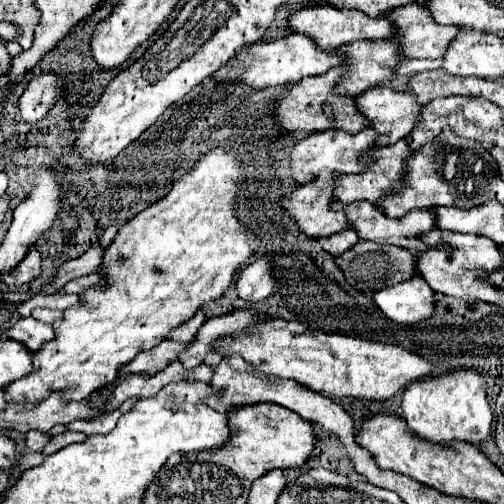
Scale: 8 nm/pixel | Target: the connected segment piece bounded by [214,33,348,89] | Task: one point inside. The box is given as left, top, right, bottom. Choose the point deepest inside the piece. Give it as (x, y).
(289, 60)

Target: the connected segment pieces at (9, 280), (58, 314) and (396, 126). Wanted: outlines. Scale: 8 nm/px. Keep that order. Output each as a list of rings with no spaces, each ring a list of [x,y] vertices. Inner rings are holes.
[[[32,247],[26,255],[26,259],[8,275],[2,275],[2,281],[6,285],[24,285],[24,283],[30,283],[34,279],[38,279],[42,273],[42,255],[36,247]]]
[[[34,309],[32,317],[38,319],[38,321],[42,321],[42,323],[52,325],[52,323],[60,321],[64,315],[62,315],[62,311],[54,311],[54,309]]]
[[[374,87],[372,91],[366,91],[356,97],[356,105],[378,131],[376,143],[380,147],[406,139],[418,125],[422,111],[422,105],[416,103],[416,95],[388,87]]]

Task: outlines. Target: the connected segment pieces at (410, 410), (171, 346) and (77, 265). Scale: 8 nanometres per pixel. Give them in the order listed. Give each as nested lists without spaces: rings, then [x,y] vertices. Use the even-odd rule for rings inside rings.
[[[458,369],[440,377],[416,381],[404,391],[402,417],[406,419],[410,431],[430,443],[450,445],[454,441],[466,441],[472,445],[480,445],[490,437],[492,427],[486,383],[474,369]]]
[[[166,339],[160,345],[156,345],[154,349],[138,353],[128,365],[122,367],[120,375],[122,377],[124,377],[124,373],[146,373],[146,375],[154,375],[156,371],[166,369],[174,361],[174,357],[180,351],[188,349],[188,347],[190,347],[190,343],[178,343],[178,341]]]
[[[94,243],[84,255],[62,263],[58,267],[58,271],[56,271],[56,277],[48,285],[48,291],[56,293],[56,291],[60,291],[64,287],[64,283],[68,283],[68,281],[72,281],[76,277],[102,271],[104,269],[104,253],[106,253],[106,247],[102,247],[100,243]]]

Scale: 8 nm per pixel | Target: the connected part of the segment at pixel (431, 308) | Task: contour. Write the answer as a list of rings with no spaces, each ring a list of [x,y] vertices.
[[[420,275],[374,293],[374,303],[388,319],[402,325],[424,321],[436,311],[434,291]]]

